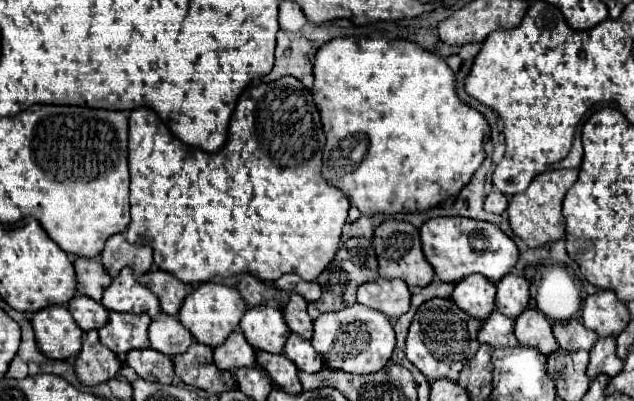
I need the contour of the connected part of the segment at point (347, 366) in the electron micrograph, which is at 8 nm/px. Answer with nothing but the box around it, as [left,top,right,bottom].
[311,305,395,373]

